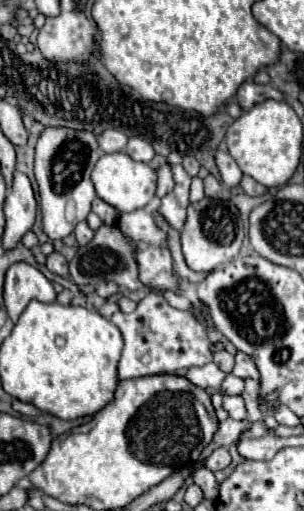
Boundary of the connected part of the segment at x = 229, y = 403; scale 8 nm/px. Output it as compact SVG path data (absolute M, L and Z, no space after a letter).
M223 396L223 408L233 420L247 420L247 408L241 396Z

